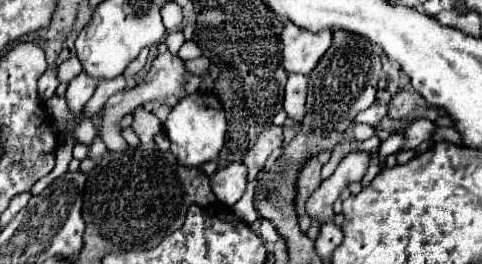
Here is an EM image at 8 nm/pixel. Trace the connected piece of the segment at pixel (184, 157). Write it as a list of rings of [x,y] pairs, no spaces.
[[[195,92],[181,98],[169,112],[167,120],[163,122],[163,130],[171,140],[171,152],[175,154],[179,164],[201,166],[209,160],[215,160],[225,144],[225,130],[227,130],[221,100],[215,94],[203,94],[203,92]]]

